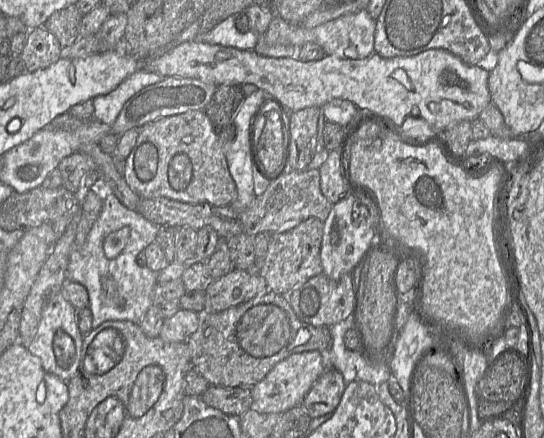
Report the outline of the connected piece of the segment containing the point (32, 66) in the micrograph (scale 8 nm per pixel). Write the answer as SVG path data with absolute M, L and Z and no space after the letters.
M44 27L27 30L25 46L20 54L28 72L47 68L61 58L57 38Z

